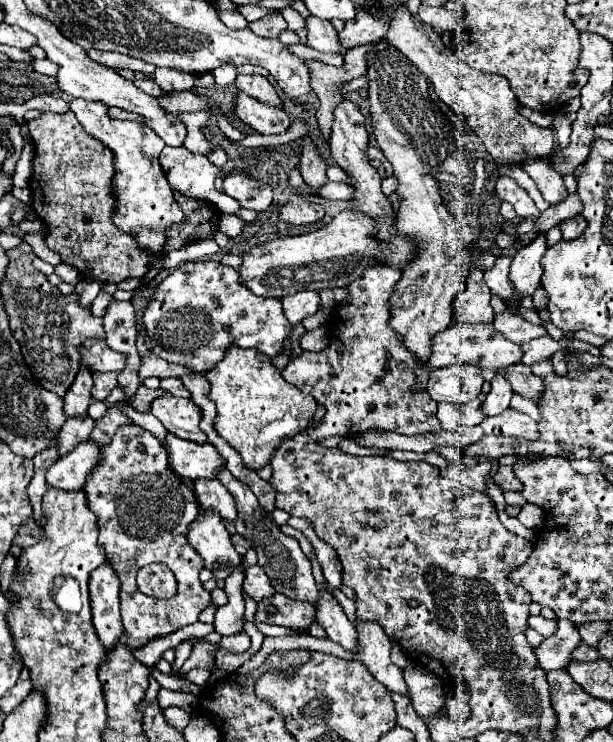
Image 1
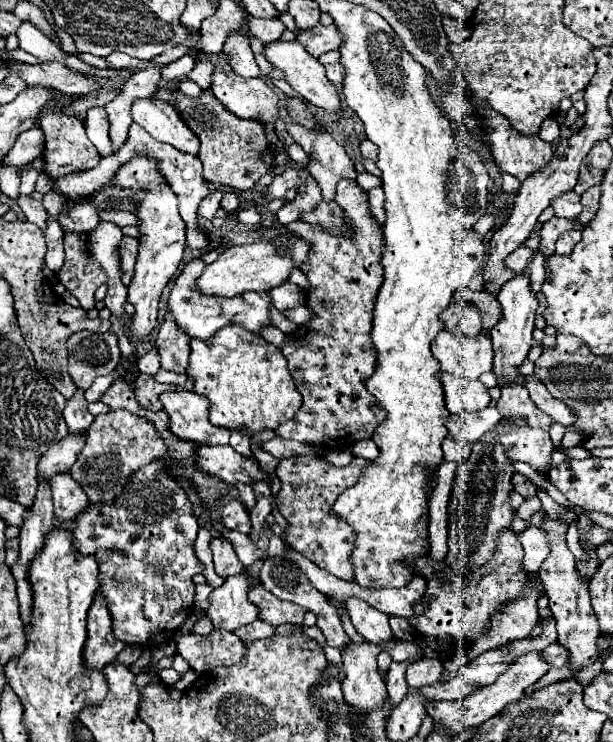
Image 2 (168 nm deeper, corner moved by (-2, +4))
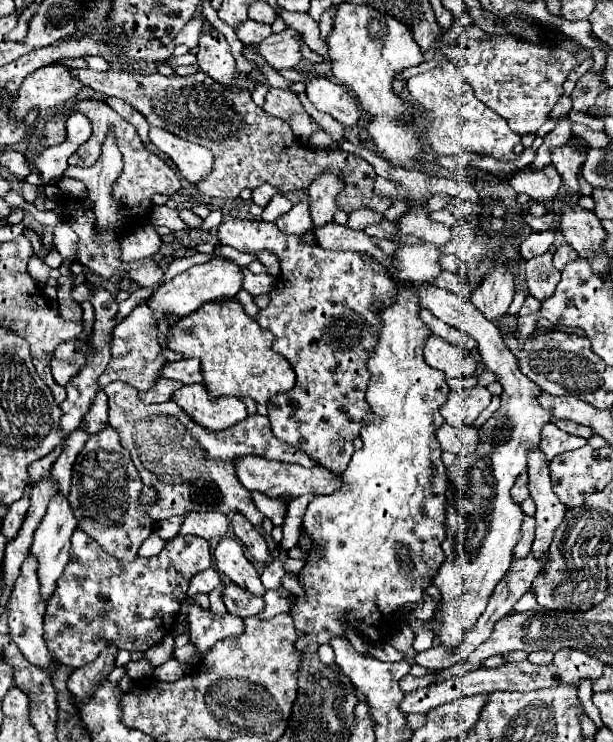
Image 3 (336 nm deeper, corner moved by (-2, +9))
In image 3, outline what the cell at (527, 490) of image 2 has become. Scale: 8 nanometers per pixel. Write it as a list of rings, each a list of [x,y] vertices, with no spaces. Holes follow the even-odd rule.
[[[522,473],[522,475],[516,479],[516,485],[512,487],[512,497],[514,497],[518,503],[522,503],[524,499],[530,497],[530,493],[528,493],[528,473]]]

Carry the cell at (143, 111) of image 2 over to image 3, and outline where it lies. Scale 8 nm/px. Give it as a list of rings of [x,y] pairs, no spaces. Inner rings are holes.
[[[152,127],[150,129],[150,141],[162,153],[166,153],[174,161],[174,165],[178,167],[180,175],[184,179],[188,179],[190,183],[194,183],[194,185],[212,167],[212,153],[206,147],[200,147],[196,143],[180,139],[174,133],[168,133],[164,129]]]

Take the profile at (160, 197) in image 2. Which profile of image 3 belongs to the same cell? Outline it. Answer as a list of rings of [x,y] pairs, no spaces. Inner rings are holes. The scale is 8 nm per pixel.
[[[138,301],[138,305],[132,309],[132,313],[122,319],[112,333],[112,357],[110,363],[106,365],[106,371],[98,377],[98,387],[102,389],[104,385],[112,383],[112,381],[124,381],[132,387],[136,387],[138,391],[150,389],[150,385],[158,379],[158,369],[164,365],[164,357],[160,353],[160,345],[158,345],[158,323],[152,315],[152,309],[148,305],[148,301]]]

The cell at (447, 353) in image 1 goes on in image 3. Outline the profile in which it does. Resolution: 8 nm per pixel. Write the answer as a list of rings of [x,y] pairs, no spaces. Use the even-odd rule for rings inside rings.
[[[430,335],[426,341],[424,359],[430,367],[444,371],[448,379],[474,375],[480,365],[476,353],[464,353],[456,345],[448,345],[448,341],[444,341],[436,335]]]

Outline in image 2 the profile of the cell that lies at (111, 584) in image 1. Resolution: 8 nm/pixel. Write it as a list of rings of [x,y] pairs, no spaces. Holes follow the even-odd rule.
[[[96,594],[88,610],[88,642],[84,646],[84,662],[92,670],[102,670],[108,662],[114,662],[118,652],[126,644],[116,640],[112,634],[112,618],[104,604],[104,598]]]

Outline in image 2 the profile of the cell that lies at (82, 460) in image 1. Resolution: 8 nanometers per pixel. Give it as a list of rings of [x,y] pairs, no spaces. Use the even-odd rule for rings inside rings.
[[[58,474],[50,480],[54,516],[58,520],[76,520],[88,508],[88,498],[82,486],[70,474]]]

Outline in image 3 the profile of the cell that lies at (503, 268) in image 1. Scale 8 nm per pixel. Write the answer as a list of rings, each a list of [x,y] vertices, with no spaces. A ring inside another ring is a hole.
[[[534,231],[532,235],[528,235],[522,245],[520,245],[520,255],[524,259],[532,259],[534,255],[540,255],[544,251],[548,251],[548,247],[554,243],[554,233],[552,231]]]

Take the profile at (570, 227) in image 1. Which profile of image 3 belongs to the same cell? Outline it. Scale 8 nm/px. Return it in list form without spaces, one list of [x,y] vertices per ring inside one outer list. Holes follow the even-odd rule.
[[[562,243],[562,245],[556,249],[556,253],[554,253],[554,267],[562,271],[562,267],[564,267],[568,261],[572,261],[576,255],[578,255],[578,253],[576,253],[576,249],[572,249],[570,243]]]

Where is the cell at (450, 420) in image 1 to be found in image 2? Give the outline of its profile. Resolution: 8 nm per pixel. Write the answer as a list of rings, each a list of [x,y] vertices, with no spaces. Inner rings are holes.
[[[488,406],[476,414],[450,416],[446,422],[448,438],[452,438],[458,444],[474,444],[488,430],[492,430],[492,426],[496,426],[500,422],[500,418],[502,418],[502,414],[494,406]]]

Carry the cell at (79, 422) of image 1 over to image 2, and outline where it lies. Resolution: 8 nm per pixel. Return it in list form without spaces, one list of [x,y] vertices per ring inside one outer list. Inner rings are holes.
[[[68,434],[64,440],[50,446],[48,452],[38,462],[38,468],[36,468],[38,478],[44,478],[48,482],[56,474],[70,472],[72,464],[76,462],[76,454],[82,450],[84,442],[86,442],[86,434],[84,436]]]

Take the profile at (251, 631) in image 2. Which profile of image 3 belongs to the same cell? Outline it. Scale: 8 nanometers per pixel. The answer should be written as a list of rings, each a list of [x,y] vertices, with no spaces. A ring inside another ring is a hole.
[[[284,587],[274,589],[274,591],[266,591],[264,599],[270,599],[270,603],[266,603],[264,611],[258,615],[260,619],[272,619],[280,613],[288,613],[290,611],[290,603],[288,603],[288,591]]]

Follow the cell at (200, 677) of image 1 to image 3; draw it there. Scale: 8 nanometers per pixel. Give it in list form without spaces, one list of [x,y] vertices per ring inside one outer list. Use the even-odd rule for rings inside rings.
[[[170,633],[168,635],[168,639],[164,639],[160,645],[154,645],[152,649],[148,649],[146,653],[144,653],[144,657],[152,663],[152,665],[162,665],[162,663],[166,663],[166,661],[170,661],[172,659],[172,655],[174,655],[174,635]]]

